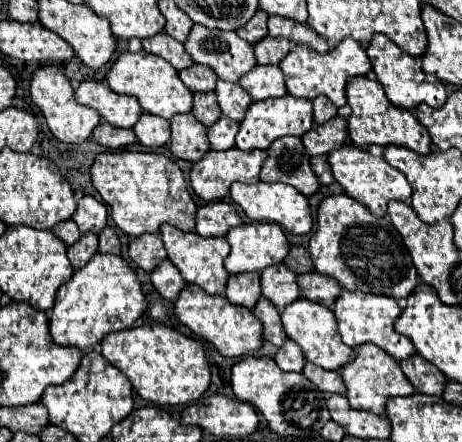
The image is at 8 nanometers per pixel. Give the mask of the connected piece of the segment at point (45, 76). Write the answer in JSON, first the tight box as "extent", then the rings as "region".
{"extent":[30,65,100,143],"region":[[[42,65],[32,73],[30,79],[30,99],[38,105],[42,115],[46,117],[46,123],[56,139],[66,143],[82,143],[90,137],[92,129],[100,123],[100,115],[94,109],[88,109],[84,105],[78,105],[74,101],[74,89],[70,81],[52,65]]]}

